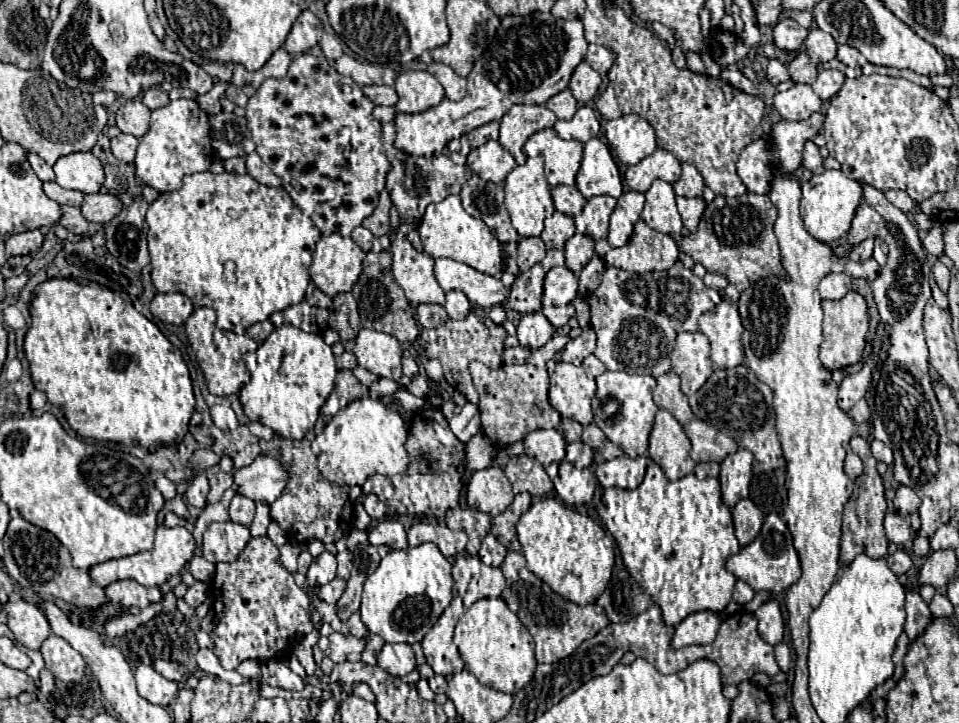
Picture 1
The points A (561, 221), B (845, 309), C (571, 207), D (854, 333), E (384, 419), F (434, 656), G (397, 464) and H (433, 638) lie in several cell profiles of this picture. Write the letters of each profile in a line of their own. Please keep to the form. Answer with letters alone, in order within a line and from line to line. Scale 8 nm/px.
A
B D
C
E G
F H

